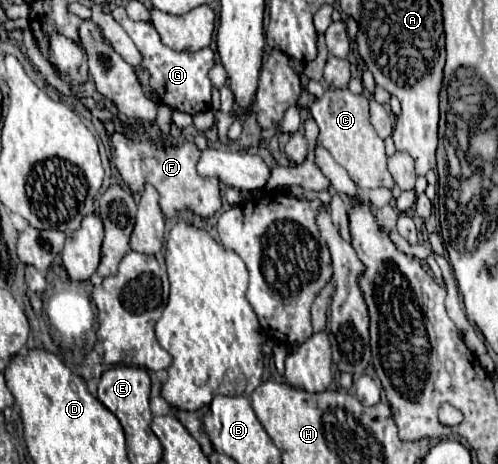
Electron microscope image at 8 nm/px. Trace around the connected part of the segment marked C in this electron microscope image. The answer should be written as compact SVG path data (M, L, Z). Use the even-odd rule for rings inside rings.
M327 89L321 99L309 107L313 119L319 125L317 145L325 147L333 159L347 169L351 179L357 183L359 189L375 189L387 187L393 189L395 181L387 171L387 157L383 139L375 133L373 125L369 123L369 101L363 95L353 95L349 89Z

